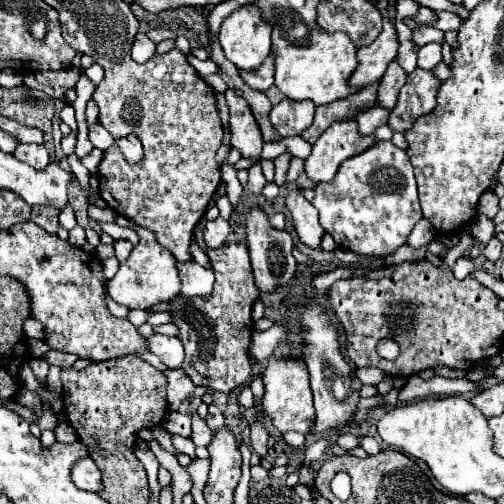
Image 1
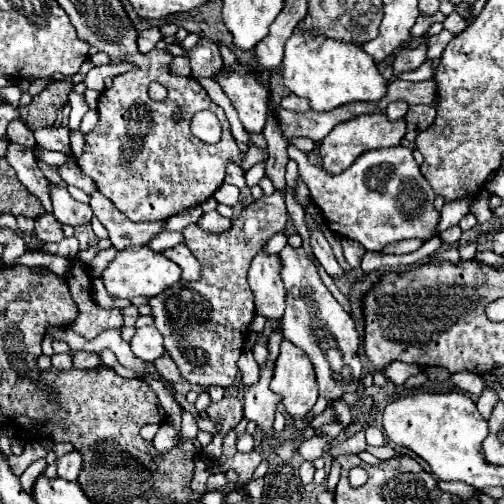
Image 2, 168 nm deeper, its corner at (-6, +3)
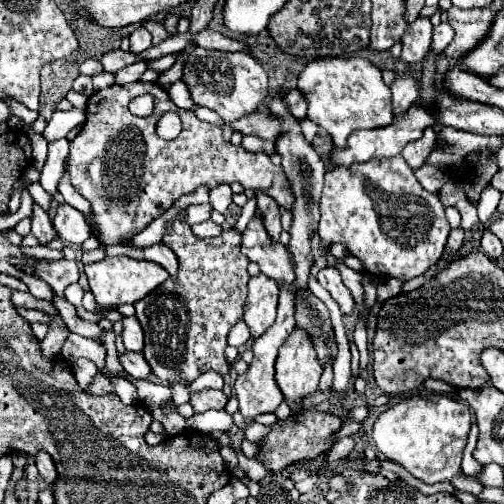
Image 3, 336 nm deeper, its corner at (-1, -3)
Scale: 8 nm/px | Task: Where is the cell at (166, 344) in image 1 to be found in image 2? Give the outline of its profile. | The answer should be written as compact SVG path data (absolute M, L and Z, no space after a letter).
M154 326L138 328L130 346L132 346L134 354L140 356L142 360L156 360L156 358L168 354L166 346L164 346L164 338Z

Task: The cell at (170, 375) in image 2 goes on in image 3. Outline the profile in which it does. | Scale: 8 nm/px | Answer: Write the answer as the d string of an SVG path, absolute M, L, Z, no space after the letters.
M123 352L123 354L119 354L119 362L121 362L123 370L135 378L147 378L151 374L149 366L145 364L143 354L139 354L139 352Z

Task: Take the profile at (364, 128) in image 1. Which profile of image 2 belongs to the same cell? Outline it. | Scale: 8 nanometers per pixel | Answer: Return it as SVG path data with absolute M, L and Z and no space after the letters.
M392 102L388 108L386 108L386 116L388 120L398 120L398 118L404 118L404 112L408 110L408 106L404 102Z

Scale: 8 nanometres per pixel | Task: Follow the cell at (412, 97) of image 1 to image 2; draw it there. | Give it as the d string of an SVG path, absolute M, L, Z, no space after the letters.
M420 104L420 106L410 106L404 120L406 120L406 140L414 142L418 132L428 128L432 120L436 118L436 106L434 104Z

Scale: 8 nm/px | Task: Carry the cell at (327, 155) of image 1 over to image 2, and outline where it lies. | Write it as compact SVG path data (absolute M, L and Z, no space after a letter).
M376 112L376 114L362 114L356 116L348 122L338 124L322 142L320 142L320 158L322 158L322 168L330 174L340 174L344 172L362 152L368 150L376 150L376 148L390 148L390 146L398 146L400 140L404 138L404 120L396 120L396 122L388 122L384 112Z

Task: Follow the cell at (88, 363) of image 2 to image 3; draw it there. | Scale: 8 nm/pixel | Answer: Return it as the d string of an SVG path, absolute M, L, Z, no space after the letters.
M97 374L87 392L95 394L95 396L105 396L105 394L113 394L115 390L113 390L113 384L111 384L109 378L105 378L103 374Z

